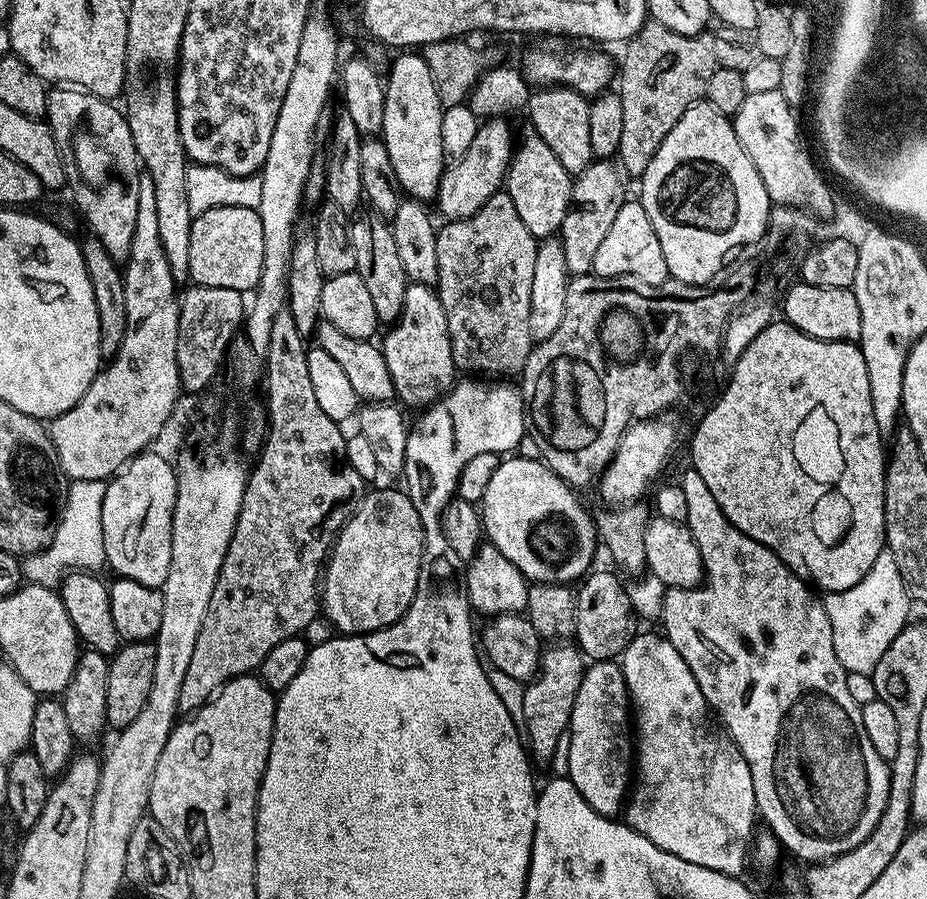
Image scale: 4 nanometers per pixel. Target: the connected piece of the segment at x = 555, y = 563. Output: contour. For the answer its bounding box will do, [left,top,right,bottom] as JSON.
[482,459,598,585]

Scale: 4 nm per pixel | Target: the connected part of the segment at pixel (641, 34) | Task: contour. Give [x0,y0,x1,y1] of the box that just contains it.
[618,19,718,177]

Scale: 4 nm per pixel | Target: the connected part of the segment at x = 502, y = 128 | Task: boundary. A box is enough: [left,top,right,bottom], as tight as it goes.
[434,118,514,221]

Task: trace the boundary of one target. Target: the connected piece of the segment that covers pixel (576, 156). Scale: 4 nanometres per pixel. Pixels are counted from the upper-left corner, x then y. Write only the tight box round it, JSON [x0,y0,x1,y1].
[526,88,594,174]

